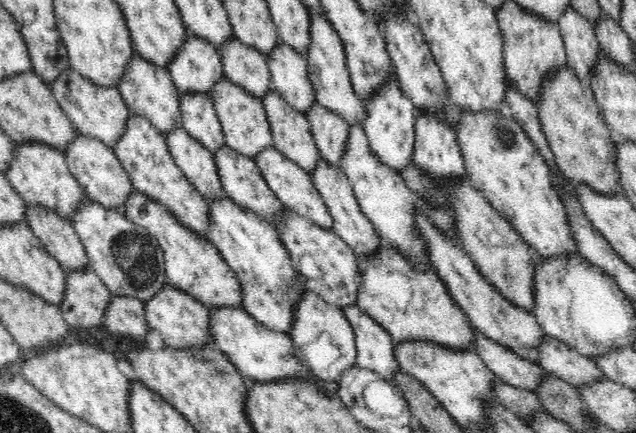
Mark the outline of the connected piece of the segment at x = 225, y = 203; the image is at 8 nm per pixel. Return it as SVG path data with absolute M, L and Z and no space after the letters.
M226 195L208 201L208 205L211 225L206 240L220 252L228 267L238 277L243 291L242 308L270 330L290 332L294 310L306 289L298 271L294 270L290 254L281 242L276 226L238 206Z

